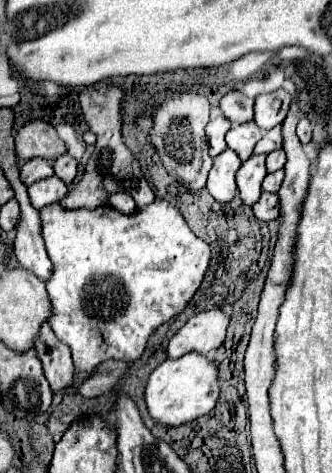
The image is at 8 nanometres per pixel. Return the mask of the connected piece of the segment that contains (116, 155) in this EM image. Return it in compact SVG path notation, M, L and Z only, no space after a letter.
M109 85L103 93L97 91L95 87L83 89L79 93L81 99L81 109L85 115L85 121L89 125L89 129L97 135L97 145L95 151L85 167L85 175L81 179L81 183L61 201L63 209L95 209L99 205L105 205L109 191L121 191L127 193L135 199L137 207L145 207L149 203L153 203L155 195L139 167L139 161L133 157L133 153L129 151L129 147L123 143L123 135L121 135L121 103L123 103L123 89L117 85Z

